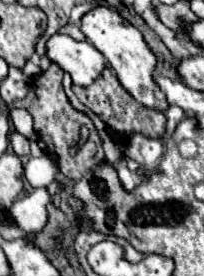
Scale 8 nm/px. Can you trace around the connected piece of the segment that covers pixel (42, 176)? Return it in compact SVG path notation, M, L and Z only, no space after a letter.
M41 154L37 158L29 158L25 164L25 178L29 182L31 188L41 188L41 186L49 186L59 174L59 166L55 160L51 160L49 156Z

